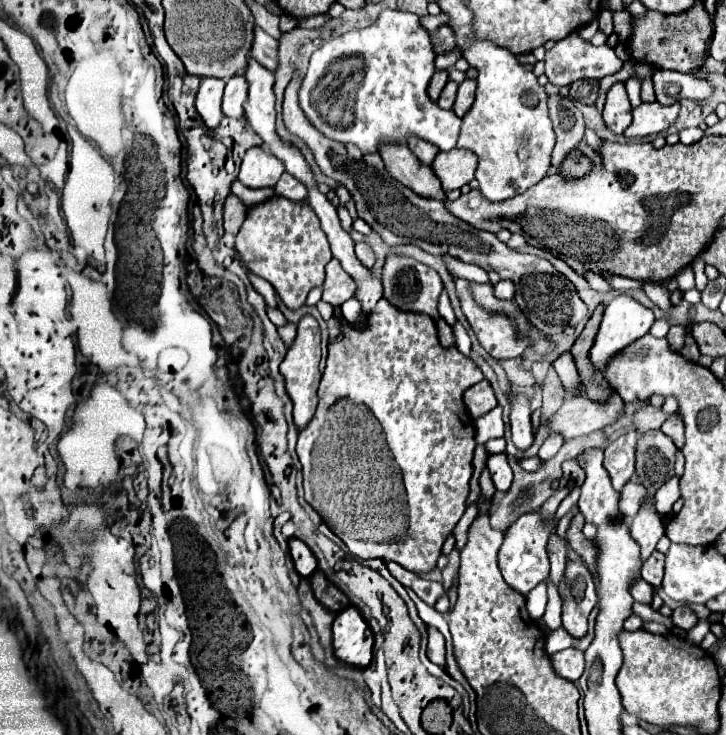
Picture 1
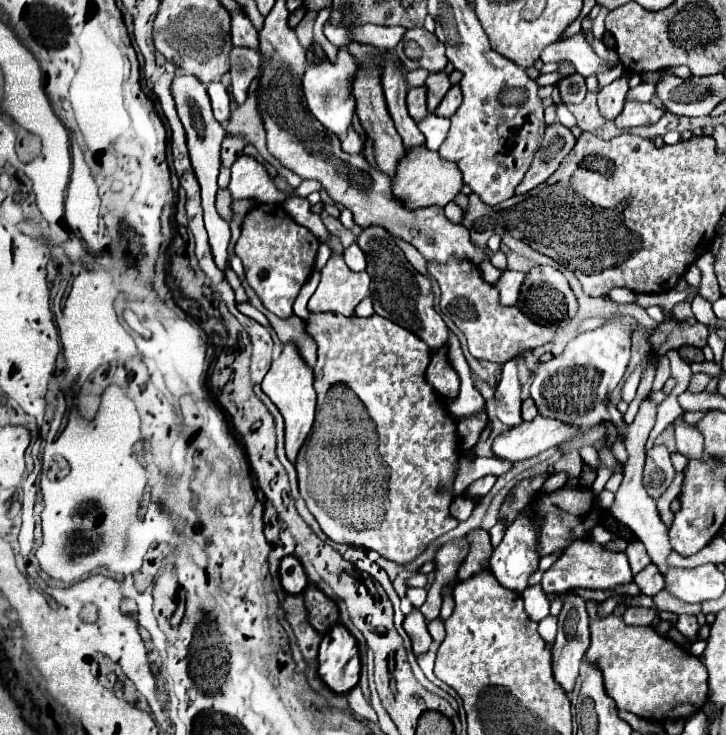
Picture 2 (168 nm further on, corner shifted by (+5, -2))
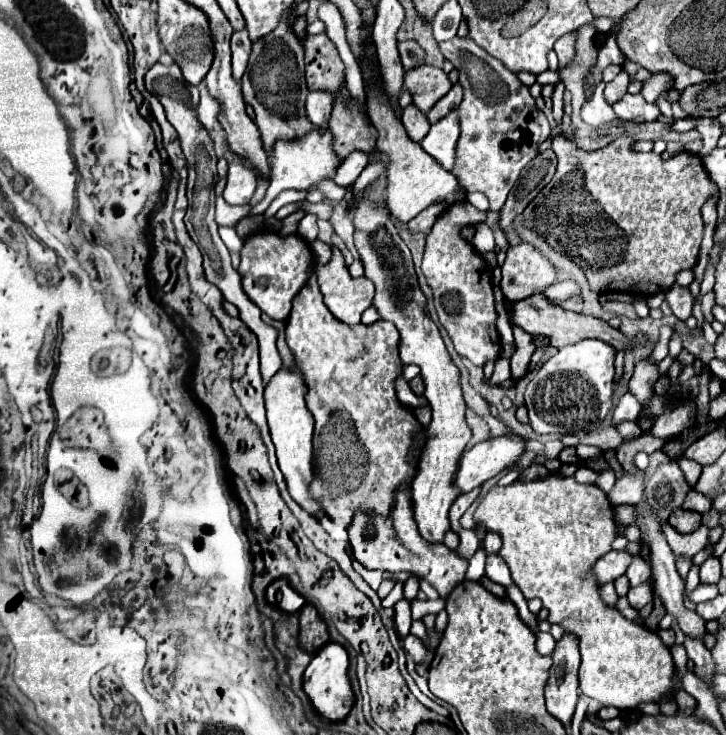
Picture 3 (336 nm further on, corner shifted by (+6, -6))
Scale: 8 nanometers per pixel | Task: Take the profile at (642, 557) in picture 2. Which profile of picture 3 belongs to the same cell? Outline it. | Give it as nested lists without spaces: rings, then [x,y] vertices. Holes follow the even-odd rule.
[[[634,556],[634,560],[632,560],[626,576],[630,580],[630,586],[638,586],[638,584],[646,582],[650,578],[650,566],[648,566],[648,562],[644,562],[640,556]]]

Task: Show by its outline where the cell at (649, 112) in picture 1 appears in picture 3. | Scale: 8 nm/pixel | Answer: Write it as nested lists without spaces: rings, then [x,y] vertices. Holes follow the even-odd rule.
[[[626,94],[622,100],[614,104],[614,112],[622,120],[630,122],[652,122],[660,116],[660,110],[656,104],[648,104],[642,94]]]

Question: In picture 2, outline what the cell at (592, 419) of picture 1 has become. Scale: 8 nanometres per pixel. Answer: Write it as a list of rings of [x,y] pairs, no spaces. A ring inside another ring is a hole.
[[[539,414],[535,420],[523,422],[497,436],[493,442],[493,452],[501,460],[519,462],[557,448],[575,438],[579,432],[579,426],[567,426],[565,422],[555,422]]]

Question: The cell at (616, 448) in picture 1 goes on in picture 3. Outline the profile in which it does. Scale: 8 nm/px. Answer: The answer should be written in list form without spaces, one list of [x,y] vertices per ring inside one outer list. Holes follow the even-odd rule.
[[[582,340],[560,348],[548,362],[532,374],[524,404],[528,408],[528,424],[538,434],[572,434],[580,436],[602,426],[612,404],[614,392],[614,348],[602,340]]]

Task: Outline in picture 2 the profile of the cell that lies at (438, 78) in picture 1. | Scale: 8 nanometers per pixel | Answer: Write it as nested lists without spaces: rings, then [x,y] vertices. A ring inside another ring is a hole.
[[[419,86],[419,88],[411,88],[407,94],[407,108],[413,120],[421,120],[427,114],[427,88]]]

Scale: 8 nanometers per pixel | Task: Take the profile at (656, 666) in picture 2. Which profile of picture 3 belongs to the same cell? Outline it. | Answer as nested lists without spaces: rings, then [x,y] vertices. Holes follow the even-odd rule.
[[[550,474],[538,480],[514,480],[508,486],[492,486],[474,512],[474,522],[484,526],[486,532],[496,532],[502,538],[498,556],[504,558],[512,572],[514,584],[524,598],[540,598],[550,612],[548,622],[558,624],[564,632],[578,638],[580,646],[580,690],[596,700],[600,706],[614,706],[620,710],[636,708],[640,702],[658,702],[664,694],[672,692],[674,660],[668,646],[656,632],[642,624],[626,620],[616,608],[604,606],[598,594],[598,582],[592,574],[592,566],[598,558],[610,552],[618,534],[614,522],[614,510],[608,496],[594,484],[578,484],[572,476]]]

